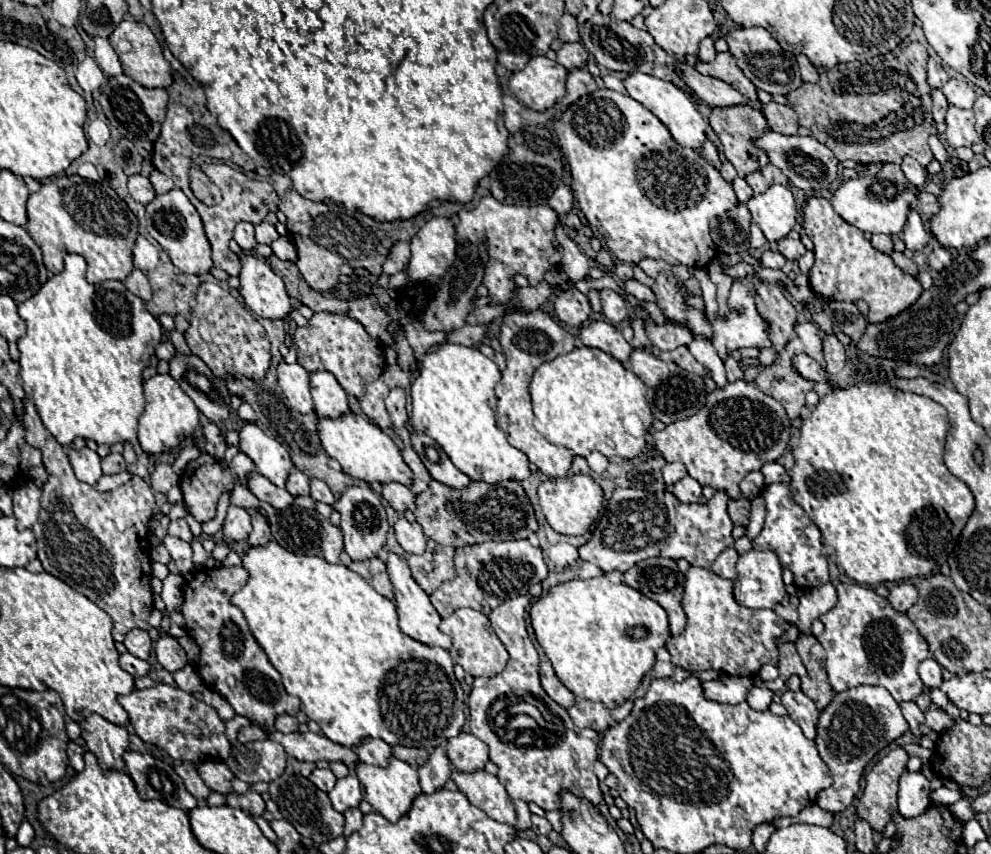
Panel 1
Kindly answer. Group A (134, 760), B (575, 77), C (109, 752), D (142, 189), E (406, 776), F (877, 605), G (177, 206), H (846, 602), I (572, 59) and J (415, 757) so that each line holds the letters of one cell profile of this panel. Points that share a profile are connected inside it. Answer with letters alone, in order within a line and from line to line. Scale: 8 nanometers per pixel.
A
B
C
D
E
F H
G
I
J

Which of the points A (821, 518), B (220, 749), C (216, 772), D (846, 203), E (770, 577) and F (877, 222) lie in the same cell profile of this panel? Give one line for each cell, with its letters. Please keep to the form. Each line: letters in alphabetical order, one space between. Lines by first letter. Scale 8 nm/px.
A
B
C
D F
E

